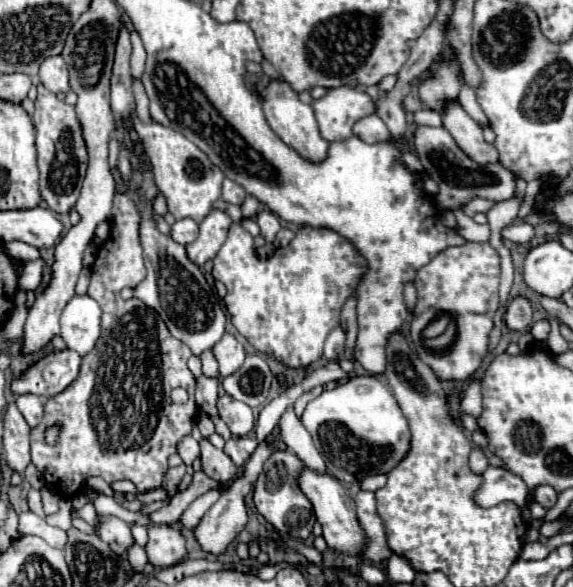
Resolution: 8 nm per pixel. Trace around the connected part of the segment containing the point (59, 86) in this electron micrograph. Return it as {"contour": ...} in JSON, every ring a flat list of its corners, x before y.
{"contour":[[50,56,42,62,40,72,38,72,40,82,50,90,50,92,68,92,68,68,62,56]]}

